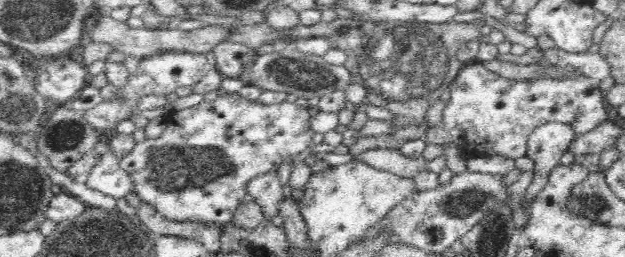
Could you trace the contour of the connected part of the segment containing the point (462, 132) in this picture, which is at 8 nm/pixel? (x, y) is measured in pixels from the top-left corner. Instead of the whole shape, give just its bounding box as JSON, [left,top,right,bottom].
[426,62,607,159]

